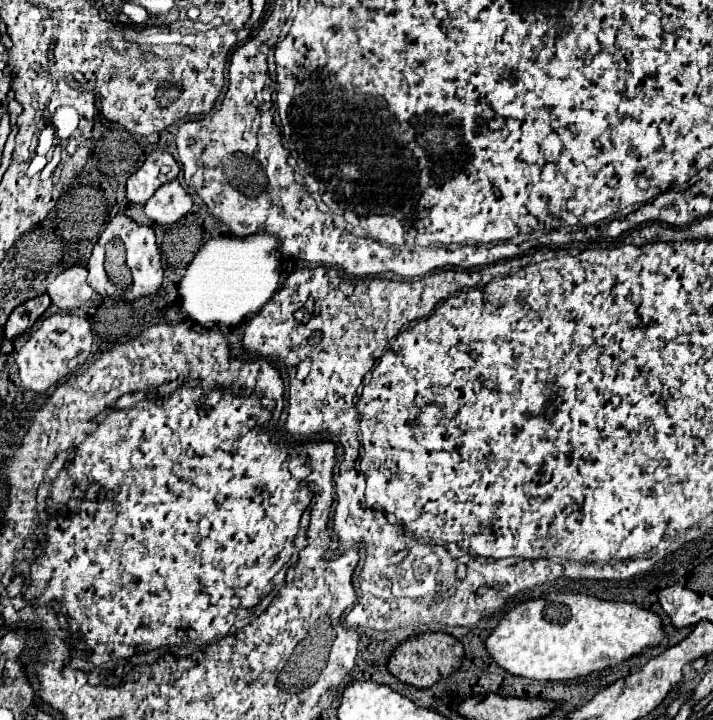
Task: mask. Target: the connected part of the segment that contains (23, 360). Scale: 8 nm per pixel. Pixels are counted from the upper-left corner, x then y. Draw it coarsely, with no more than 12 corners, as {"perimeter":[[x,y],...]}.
{"perimeter":[[54,313],[18,351],[22,387],[48,391],[90,355],[86,317]]}

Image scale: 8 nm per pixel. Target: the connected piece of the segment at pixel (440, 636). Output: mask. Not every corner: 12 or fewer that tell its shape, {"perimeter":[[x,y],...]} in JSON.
{"perimeter":[[448,633],[402,641],[388,671],[424,689],[462,665],[462,643]]}

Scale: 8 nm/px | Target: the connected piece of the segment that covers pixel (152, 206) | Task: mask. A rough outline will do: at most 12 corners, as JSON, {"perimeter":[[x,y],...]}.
{"perimeter":[[178,179],[158,187],[144,205],[148,219],[176,223],[192,197]]}

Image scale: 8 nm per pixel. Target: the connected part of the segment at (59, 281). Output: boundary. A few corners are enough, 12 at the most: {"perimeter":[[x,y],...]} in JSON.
{"perimeter":[[86,267],[62,271],[48,295],[62,311],[72,311],[92,297]]}

